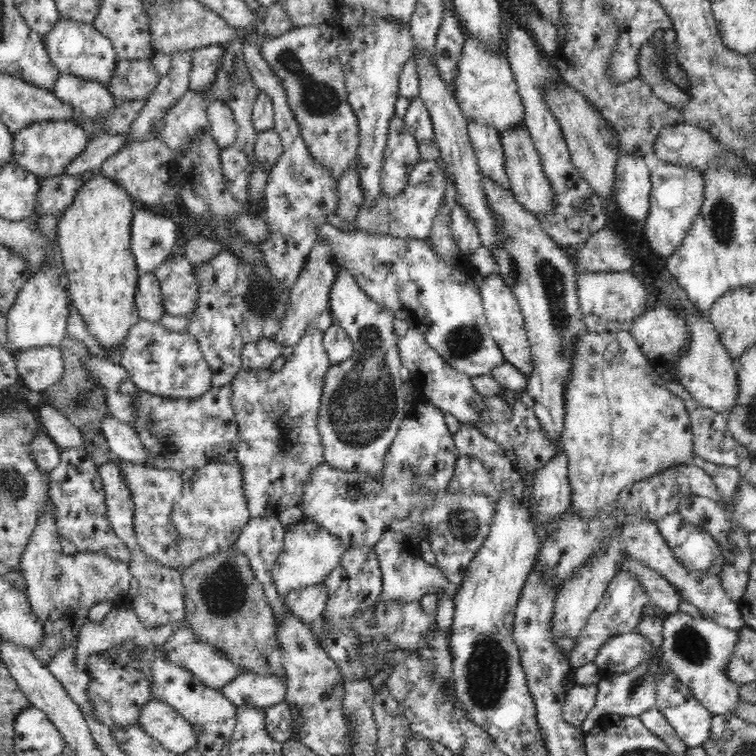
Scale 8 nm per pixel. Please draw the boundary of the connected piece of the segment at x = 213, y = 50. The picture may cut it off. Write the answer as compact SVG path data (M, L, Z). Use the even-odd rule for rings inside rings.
M221 45L204 46L194 49L192 53L192 68L189 74L189 88L201 93L207 91L214 82L217 70L222 64L225 50Z

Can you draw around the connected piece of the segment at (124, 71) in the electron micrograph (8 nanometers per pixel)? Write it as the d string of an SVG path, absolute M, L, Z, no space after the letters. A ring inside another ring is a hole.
M151 59L117 60L108 91L114 98L142 100L154 92L159 77Z

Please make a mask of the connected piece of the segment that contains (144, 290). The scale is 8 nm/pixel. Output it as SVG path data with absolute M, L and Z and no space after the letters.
M155 273L140 274L135 294L135 306L141 318L158 322L159 318L166 313L161 300L161 286Z

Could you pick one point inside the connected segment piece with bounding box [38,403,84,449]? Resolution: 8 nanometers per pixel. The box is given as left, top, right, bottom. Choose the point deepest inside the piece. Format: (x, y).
(66, 435)

